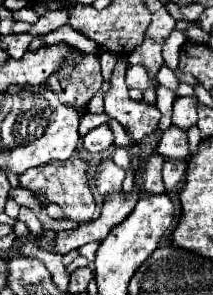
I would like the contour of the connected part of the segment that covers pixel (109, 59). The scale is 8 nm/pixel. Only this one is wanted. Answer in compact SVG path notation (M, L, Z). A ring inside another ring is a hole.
M100 49L98 57L100 57L100 63L102 63L102 75L104 75L104 79L110 79L112 77L112 71L114 71L114 65L118 61L118 55L116 53L110 53L106 49Z

